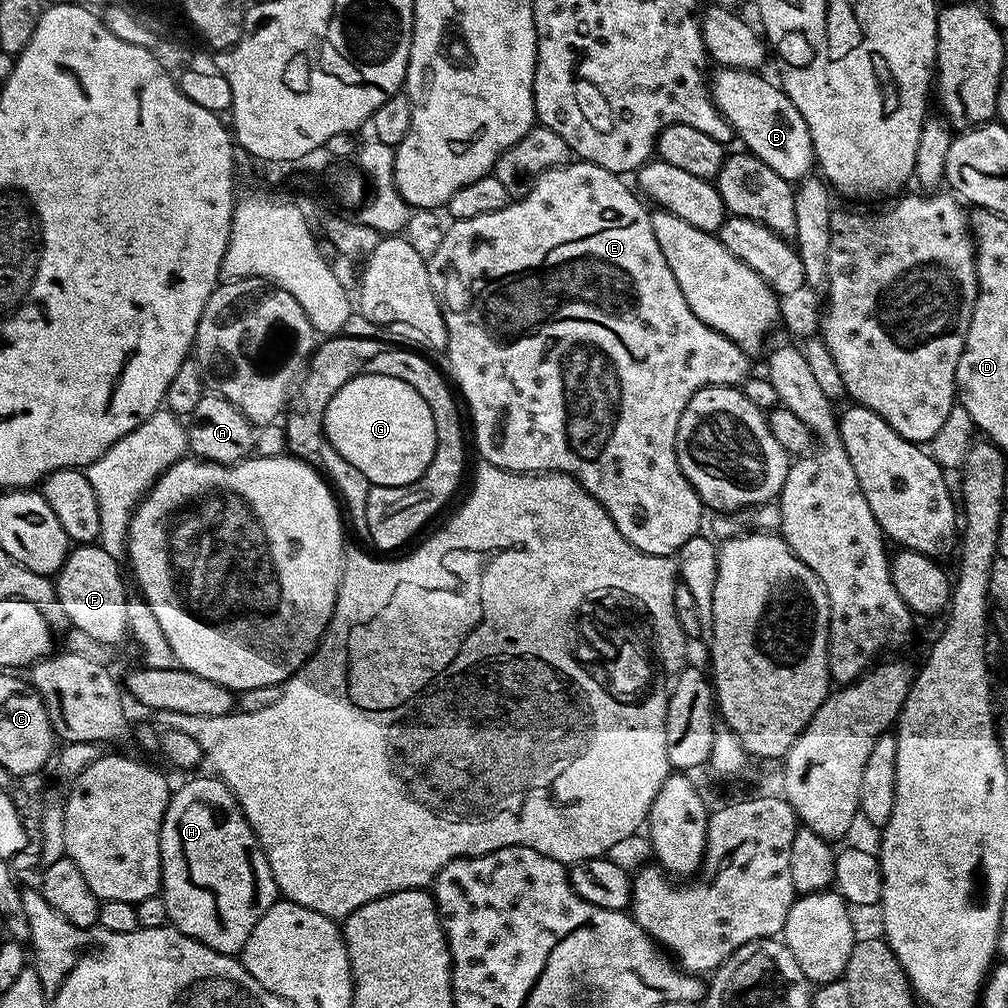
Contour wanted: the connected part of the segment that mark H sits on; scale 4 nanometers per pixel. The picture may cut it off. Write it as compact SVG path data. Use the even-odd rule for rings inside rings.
M215 775L200 776L197 780L188 780L180 789L171 793L168 801L168 809L162 822L162 834L160 835L160 882L162 885L162 895L166 902L166 914L168 915L168 924L177 928L182 934L202 942L210 950L221 952L224 956L236 956L246 946L246 938L250 938L250 930L258 926L258 918L270 910L270 906L275 904L278 899L278 889L274 882L274 874L268 865L266 854L260 849L260 844L256 840L252 827L248 824L248 819L242 814L240 803L233 796L232 791L228 789L227 784Z

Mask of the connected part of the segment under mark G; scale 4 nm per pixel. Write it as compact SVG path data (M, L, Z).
M364 372L347 381L326 400L322 408L323 439L350 465L356 466L369 479L371 485L410 486L418 482L431 464L435 452L434 417L428 402L399 378L388 377L384 372Z

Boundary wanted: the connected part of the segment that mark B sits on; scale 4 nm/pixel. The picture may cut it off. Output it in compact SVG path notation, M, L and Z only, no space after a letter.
M720 68L710 76L710 91L716 108L726 118L733 133L743 147L753 152L770 170L782 174L782 178L799 182L814 168L816 152L812 149L810 130L806 118L798 114L798 106L790 102L779 83L760 76L759 71L747 68Z

